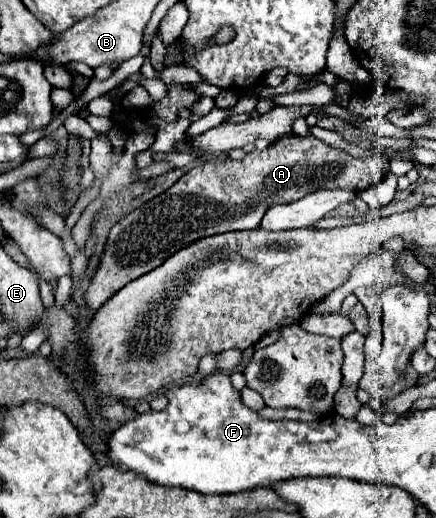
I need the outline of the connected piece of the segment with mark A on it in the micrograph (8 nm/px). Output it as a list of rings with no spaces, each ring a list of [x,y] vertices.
[[[293,134],[279,138],[265,150],[245,154],[243,160],[225,160],[223,164],[209,162],[191,168],[167,192],[139,206],[111,228],[99,270],[85,292],[89,308],[99,310],[125,284],[155,270],[169,256],[195,240],[231,230],[257,228],[269,206],[295,202],[317,190],[365,190],[383,178],[383,166],[377,162],[379,154],[379,150],[373,150],[369,158],[355,158],[313,136]]]

